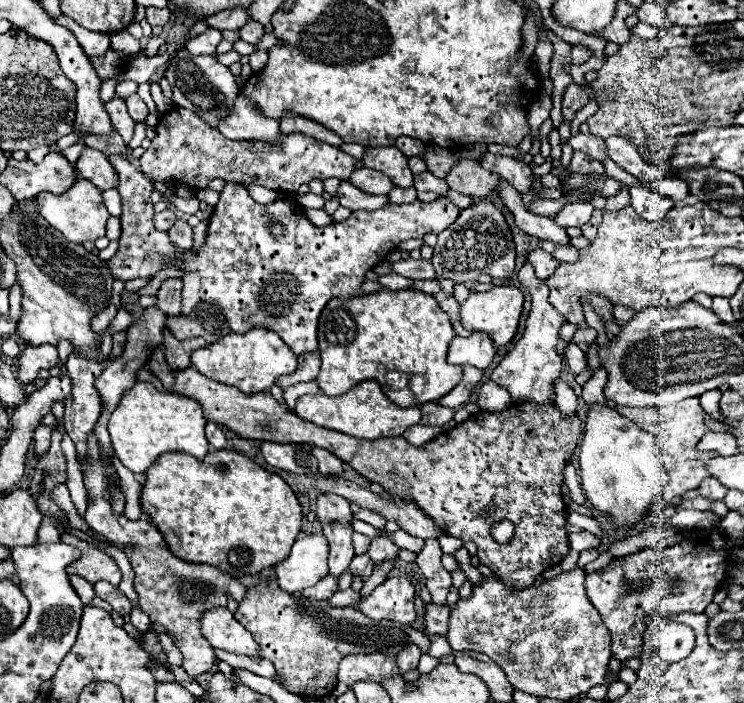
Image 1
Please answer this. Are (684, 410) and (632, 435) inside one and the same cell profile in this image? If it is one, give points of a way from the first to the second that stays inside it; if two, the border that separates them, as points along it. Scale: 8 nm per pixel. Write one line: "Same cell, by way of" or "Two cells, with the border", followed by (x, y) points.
Two cells, with the border (616, 409), (627, 419), (631, 419), (635, 425), (655, 436), (661, 461), (663, 461), (665, 469), (669, 474), (669, 483), (663, 489), (662, 496)

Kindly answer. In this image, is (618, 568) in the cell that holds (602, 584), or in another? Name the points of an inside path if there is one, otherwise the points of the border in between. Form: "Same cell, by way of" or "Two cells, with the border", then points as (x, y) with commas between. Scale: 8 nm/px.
Same cell, by way of (612, 588)

